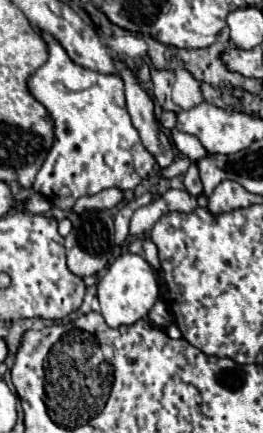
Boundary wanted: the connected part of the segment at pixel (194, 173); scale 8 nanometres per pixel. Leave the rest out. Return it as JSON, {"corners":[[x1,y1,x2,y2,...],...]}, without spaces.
{"corners":[[194,162,190,164,188,172,184,174,184,186,186,186,188,194,192,194,192,196,196,196,196,198,198,198,200,194,204,194,204,190,202,190,202,182,200,182,200,178,198,178,198,168,196,168]]}

